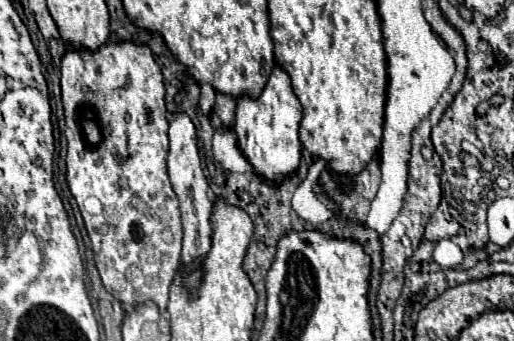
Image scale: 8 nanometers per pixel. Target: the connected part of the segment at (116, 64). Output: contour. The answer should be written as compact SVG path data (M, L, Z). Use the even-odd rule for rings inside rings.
M107 42L97 50L67 50L61 58L61 92L63 92L63 108L65 108L65 136L67 136L67 182L69 188L79 204L81 216L85 220L85 228L89 232L93 252L95 252L95 264L101 274L101 280L105 288L121 300L125 306L133 306L145 300L153 300L161 312L165 312L167 302L169 302L169 286L173 282L175 270L179 266L181 258L181 240L183 240L183 226L181 226L181 214L177 206L177 196L171 188L169 176L167 176L167 152L169 152L169 138L167 138L167 108L165 108L165 88L163 88L163 78L161 78L161 68L153 58L151 48L147 46L137 46L133 42Z

